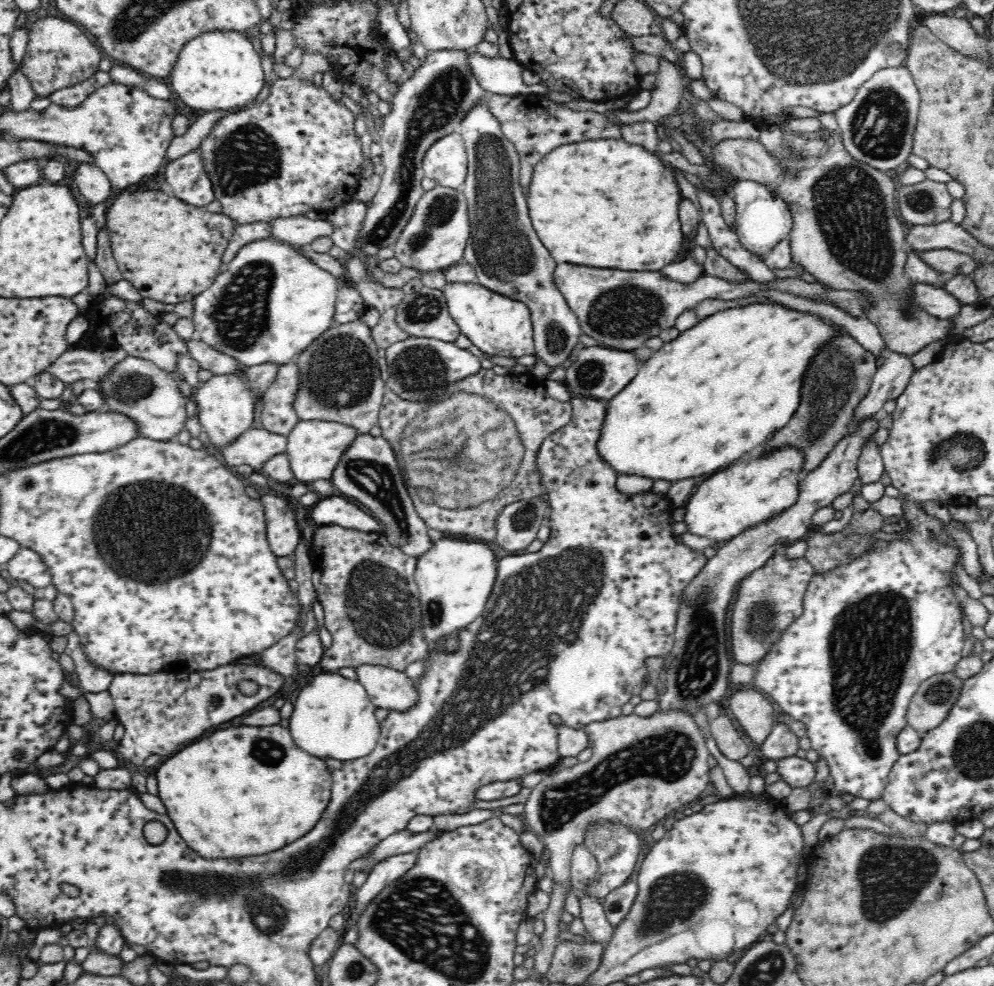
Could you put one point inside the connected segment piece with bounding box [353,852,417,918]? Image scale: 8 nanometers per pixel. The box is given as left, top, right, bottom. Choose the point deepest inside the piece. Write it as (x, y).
(384, 872)

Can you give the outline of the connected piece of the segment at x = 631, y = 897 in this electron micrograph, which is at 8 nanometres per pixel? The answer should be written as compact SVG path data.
M626 882L605 894L602 903L606 918L612 928L616 928L626 918L628 911L634 904L637 892L638 885L636 883Z

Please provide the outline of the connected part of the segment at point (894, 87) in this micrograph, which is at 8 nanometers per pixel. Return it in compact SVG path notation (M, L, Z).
M906 66L877 71L860 86L852 103L836 110L835 118L846 150L860 162L891 174L912 154L921 99Z

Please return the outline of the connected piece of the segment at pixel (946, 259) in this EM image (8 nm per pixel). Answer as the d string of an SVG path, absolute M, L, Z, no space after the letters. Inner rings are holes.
M950 249L917 251L918 258L938 272L972 275L977 264L969 254Z

